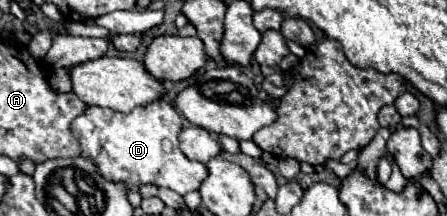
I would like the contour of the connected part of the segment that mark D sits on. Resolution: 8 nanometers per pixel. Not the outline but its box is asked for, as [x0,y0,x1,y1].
[71,100,209,196]

